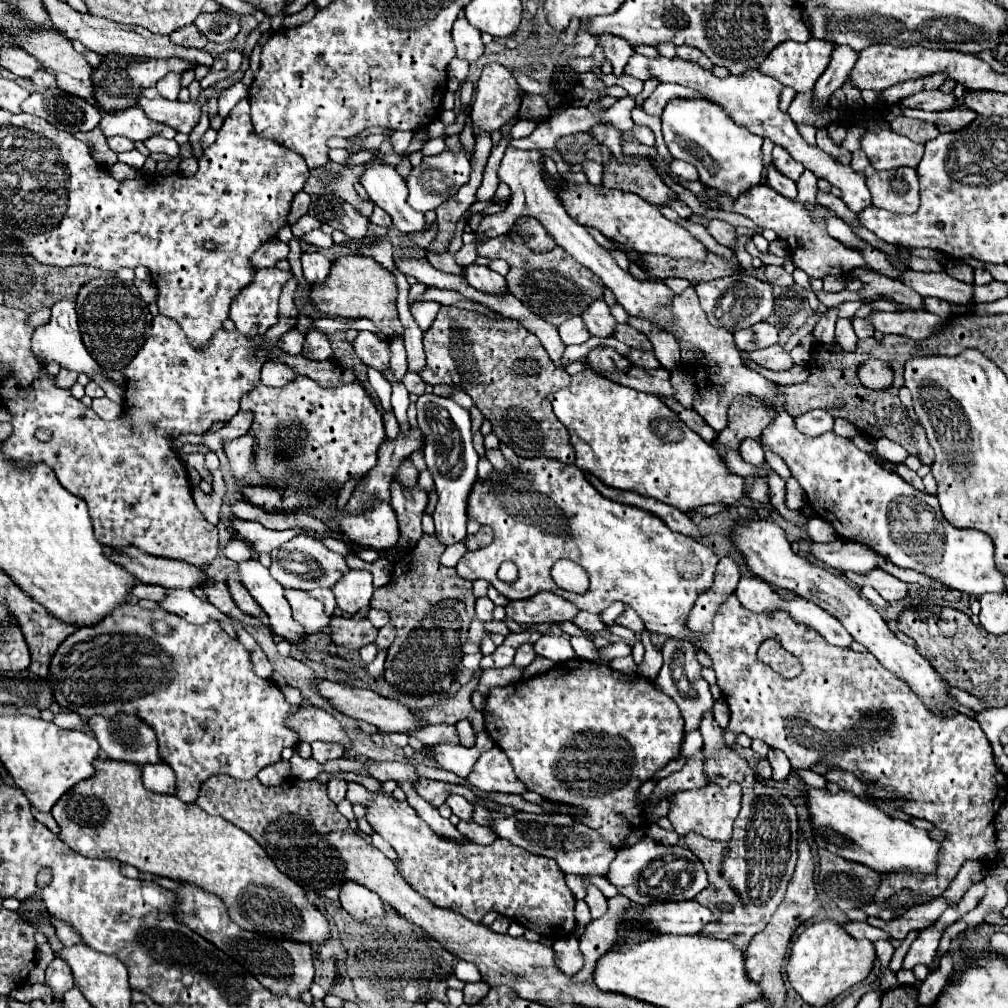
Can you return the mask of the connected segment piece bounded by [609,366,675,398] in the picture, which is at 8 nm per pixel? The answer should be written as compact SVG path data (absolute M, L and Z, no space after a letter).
M629 368L627 374L619 374L615 372L613 376L609 376L613 382L639 390L639 392L647 392L659 398L665 396L673 396L675 398L675 388L669 382L669 372L665 368L657 368L657 370L643 370L643 368Z

